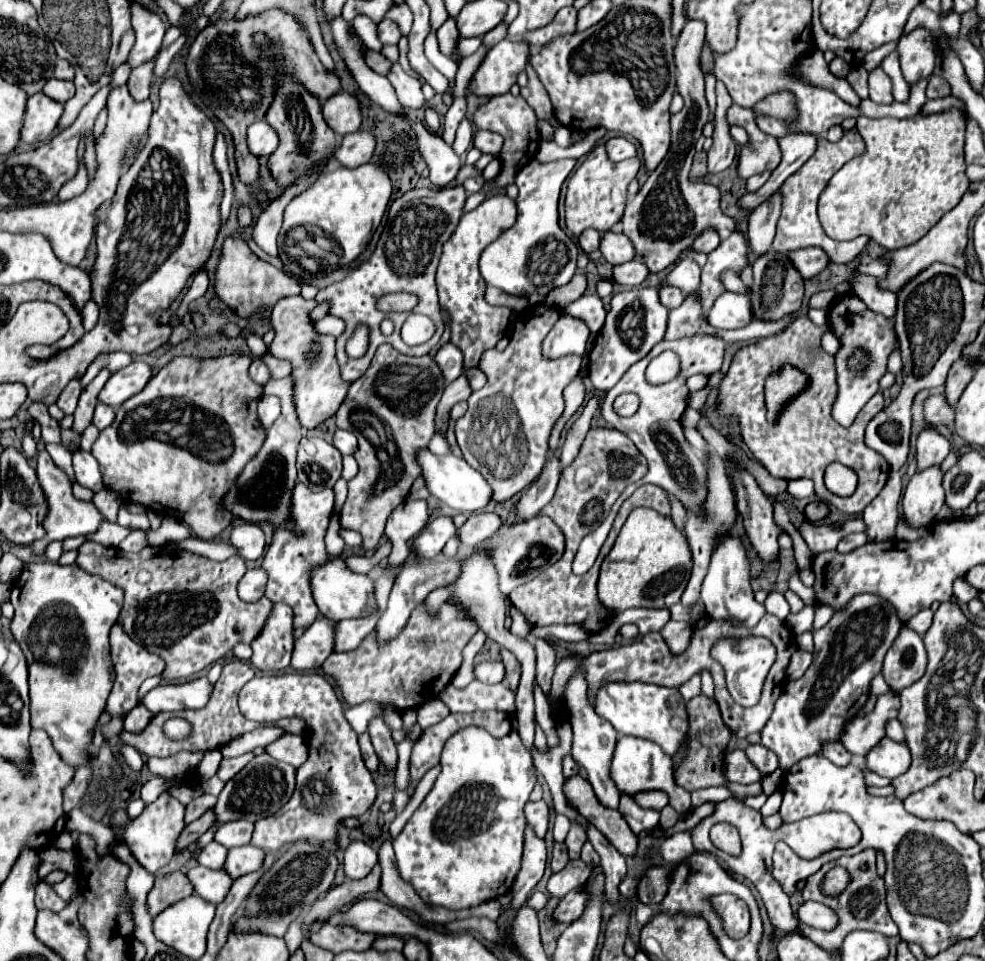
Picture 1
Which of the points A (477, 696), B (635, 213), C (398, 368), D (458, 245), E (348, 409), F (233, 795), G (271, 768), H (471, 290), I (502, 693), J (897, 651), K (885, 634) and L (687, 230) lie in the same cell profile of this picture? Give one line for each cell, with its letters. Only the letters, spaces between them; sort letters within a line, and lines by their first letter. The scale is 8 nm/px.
A I
B L
C E
D H
F G
J
K

